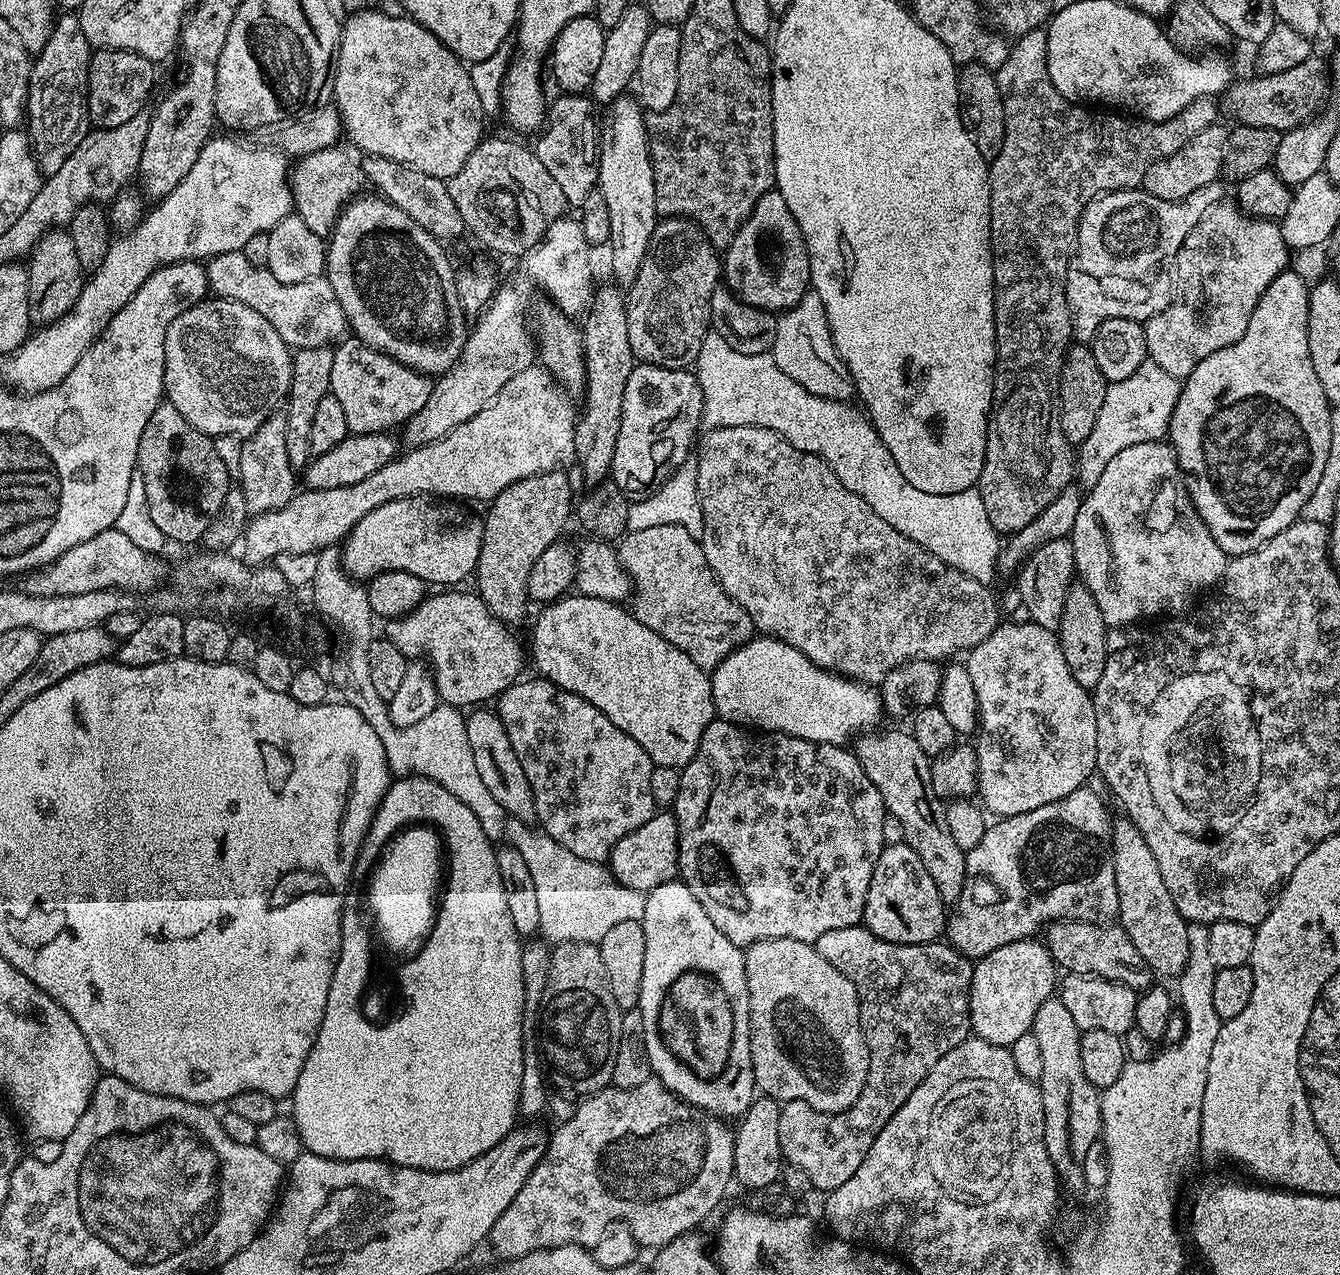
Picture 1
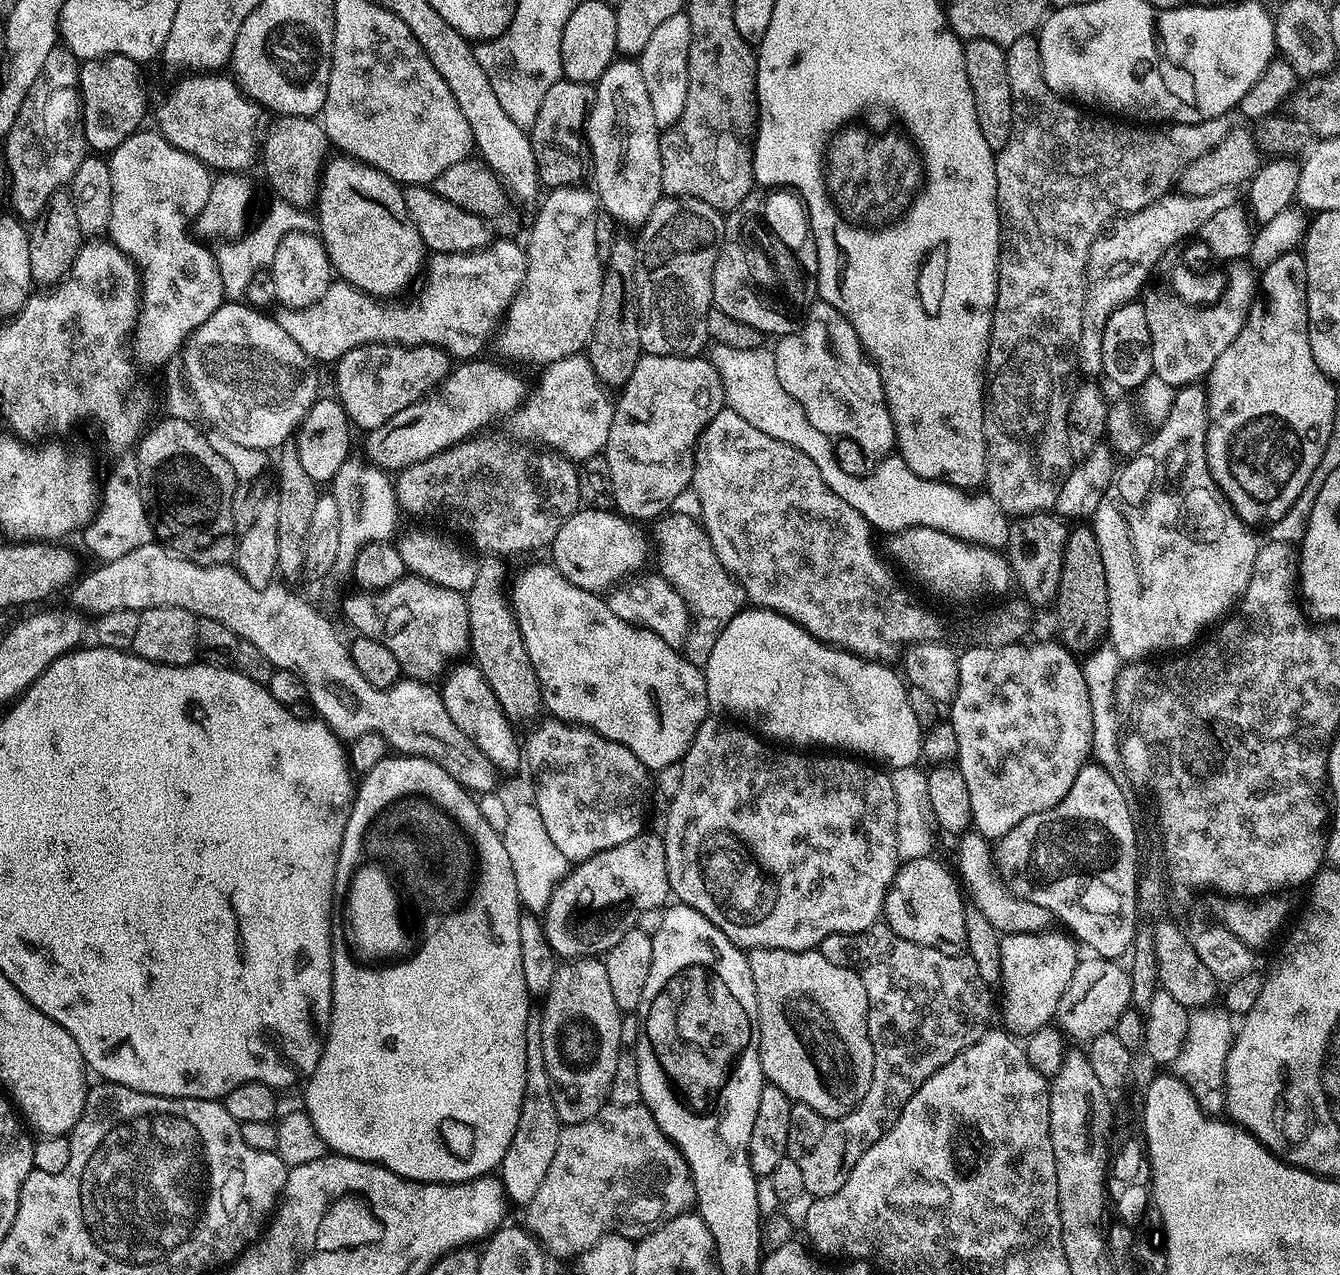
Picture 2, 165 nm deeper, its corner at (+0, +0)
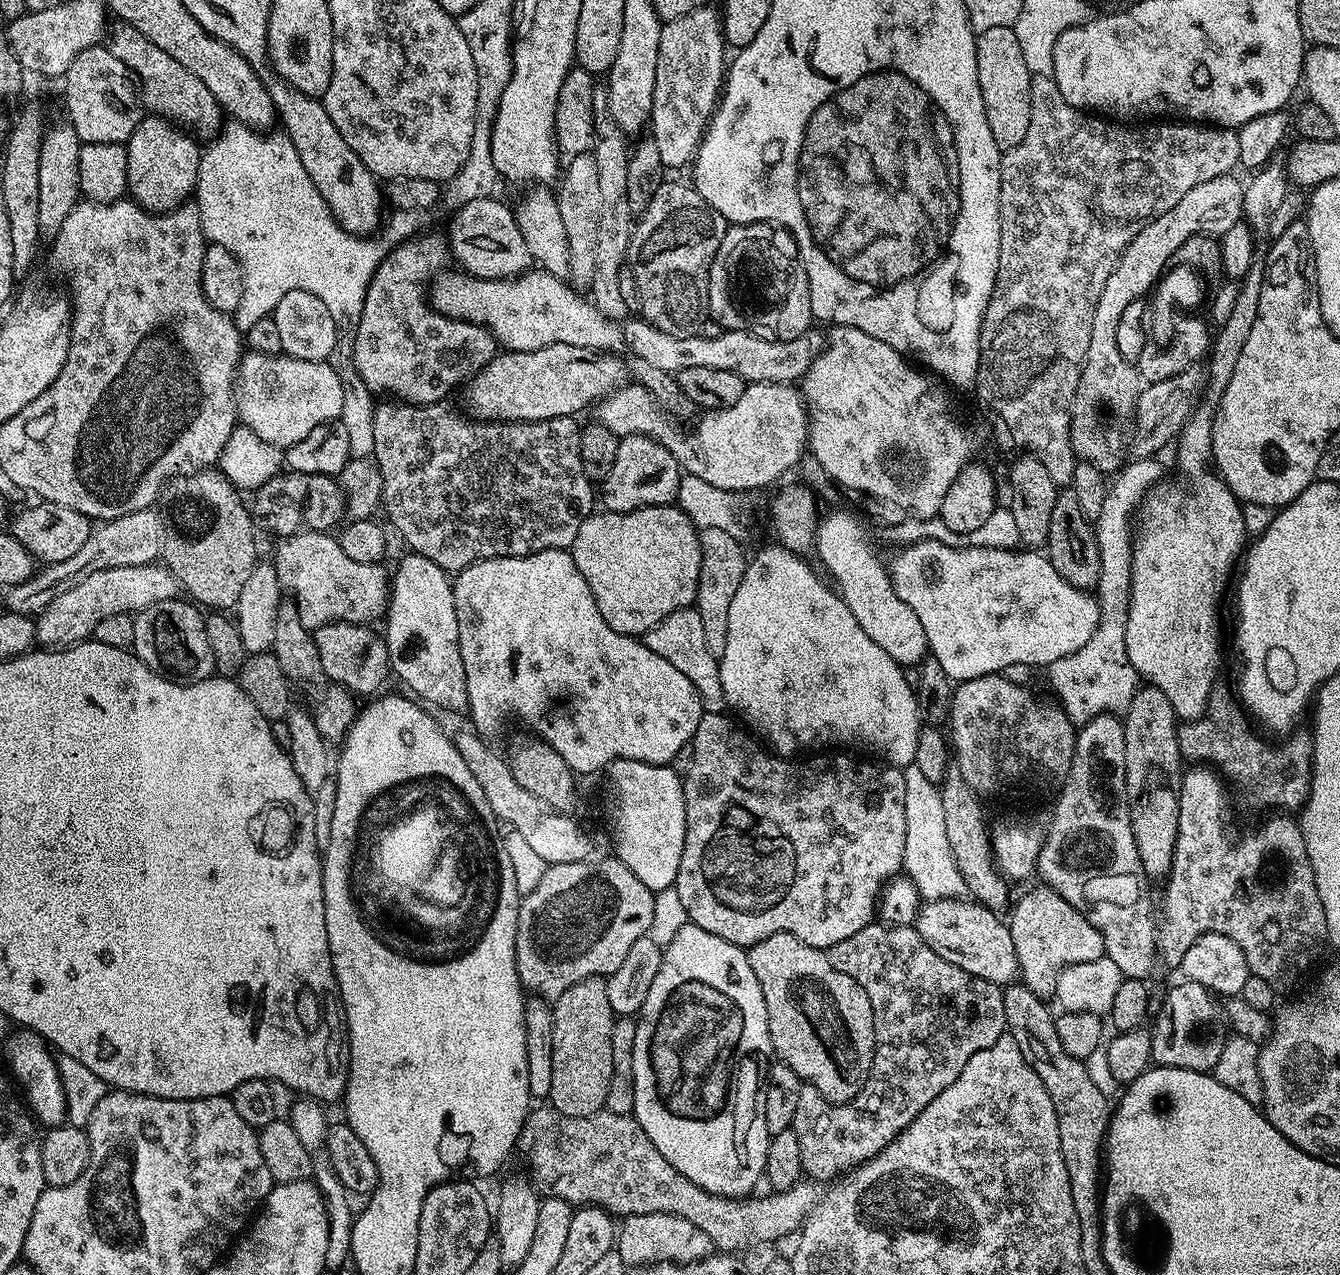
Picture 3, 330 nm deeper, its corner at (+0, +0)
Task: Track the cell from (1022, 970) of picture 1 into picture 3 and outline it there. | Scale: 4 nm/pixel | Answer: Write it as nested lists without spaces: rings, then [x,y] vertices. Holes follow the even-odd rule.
[[[1032,888],[1010,908],[1012,920],[1008,924],[1014,938],[1014,954],[1018,954],[1019,979],[1035,996],[1052,998],[1062,970],[1069,964],[1094,962],[1104,954],[1104,935],[1077,908],[1070,906],[1052,888]]]

